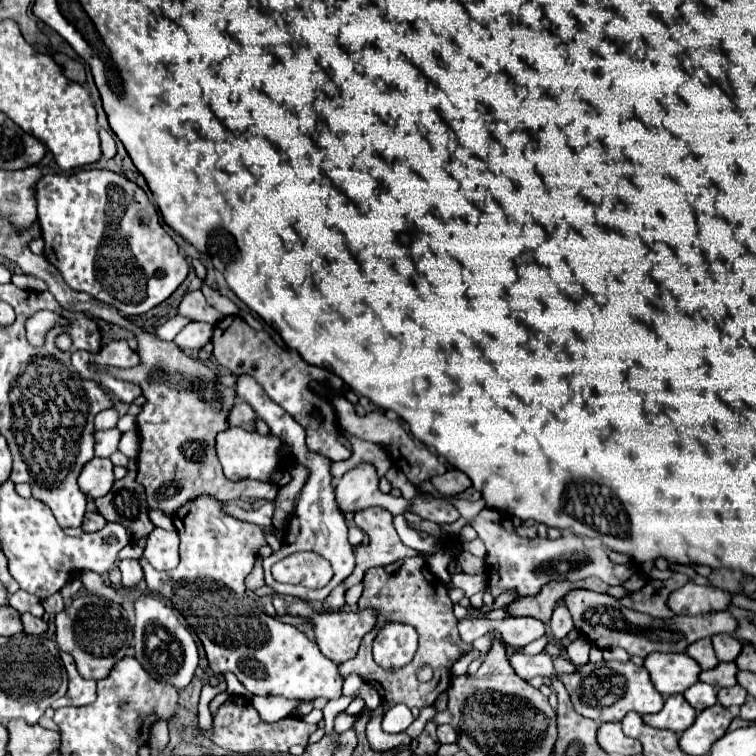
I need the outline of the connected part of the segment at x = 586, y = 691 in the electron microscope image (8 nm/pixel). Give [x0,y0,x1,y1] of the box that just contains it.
[560,662,664,722]

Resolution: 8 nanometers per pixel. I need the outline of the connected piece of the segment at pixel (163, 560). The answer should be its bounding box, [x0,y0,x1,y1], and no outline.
[144,528,178,570]

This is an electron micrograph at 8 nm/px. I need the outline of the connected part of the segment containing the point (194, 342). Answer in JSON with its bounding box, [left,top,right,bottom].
[174,322,212,350]

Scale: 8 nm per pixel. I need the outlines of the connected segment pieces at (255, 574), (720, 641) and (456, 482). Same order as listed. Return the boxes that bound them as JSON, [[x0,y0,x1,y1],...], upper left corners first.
[[246,558,266,590],[712,634,742,662],[430,468,470,494]]

